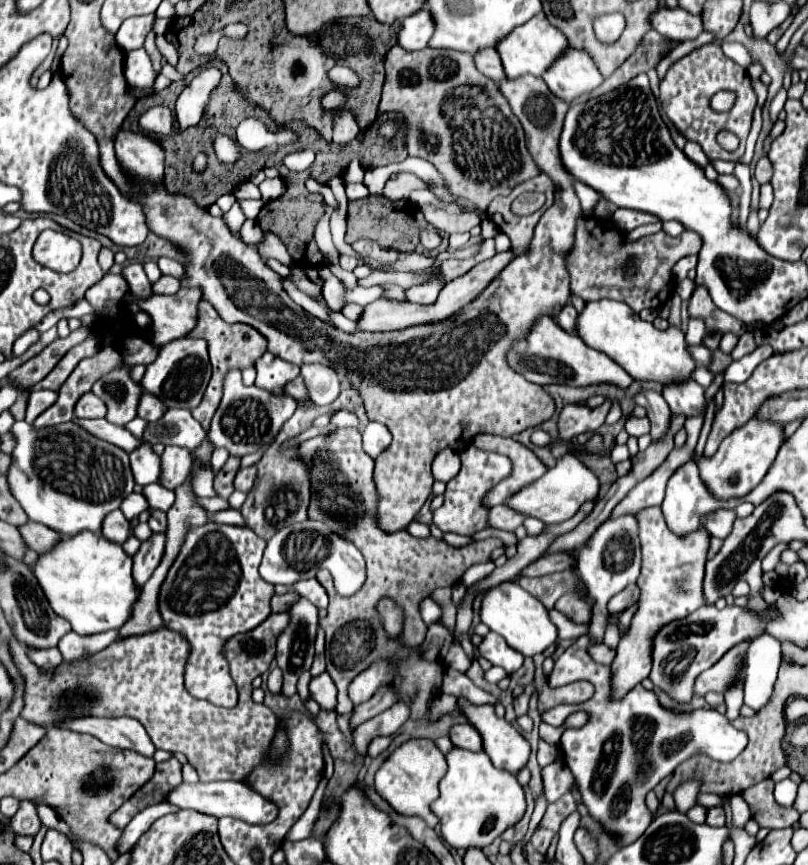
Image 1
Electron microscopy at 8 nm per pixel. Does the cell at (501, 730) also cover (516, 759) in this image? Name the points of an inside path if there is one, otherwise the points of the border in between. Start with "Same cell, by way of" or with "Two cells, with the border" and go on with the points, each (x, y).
Same cell, by way of (511, 744)

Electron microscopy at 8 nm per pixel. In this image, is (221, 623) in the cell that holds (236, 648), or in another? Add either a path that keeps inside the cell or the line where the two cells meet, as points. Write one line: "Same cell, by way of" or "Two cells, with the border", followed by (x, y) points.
Two cells, with the border (231, 675), (228, 661), (222, 654), (224, 644), (231, 637), (237, 635), (237, 633), (251, 632), (251, 629), (256, 627)

